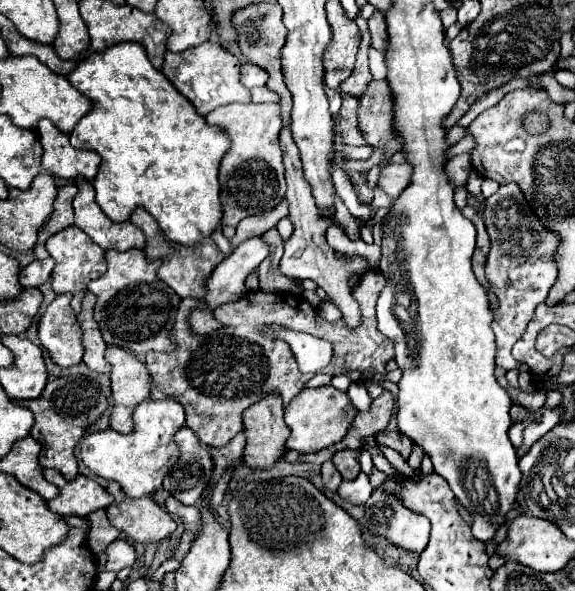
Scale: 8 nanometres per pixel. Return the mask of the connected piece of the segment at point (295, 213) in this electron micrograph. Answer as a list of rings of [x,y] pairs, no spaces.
[[[285,127],[281,133],[279,133],[279,139],[281,139],[281,149],[283,149],[283,163],[285,163],[285,179],[287,179],[287,201],[289,201],[289,219],[293,223],[293,235],[285,241],[285,253],[281,257],[281,273],[287,275],[287,277],[295,277],[295,279],[313,279],[319,287],[323,287],[323,291],[327,293],[329,301],[341,311],[341,317],[343,321],[347,323],[349,329],[355,329],[359,323],[361,323],[361,309],[357,305],[357,301],[353,299],[353,291],[351,287],[347,285],[347,279],[355,273],[365,273],[369,269],[369,263],[365,257],[361,255],[353,255],[351,259],[345,259],[345,257],[335,257],[335,251],[329,247],[329,243],[325,241],[325,229],[334,223],[335,217],[333,217],[332,222],[327,219],[323,219],[319,213],[317,213],[317,205],[313,201],[313,195],[311,195],[311,189],[309,189],[309,183],[305,181],[305,175],[303,175],[303,165],[301,165],[301,159],[299,159],[299,149],[291,137],[291,129]]]

